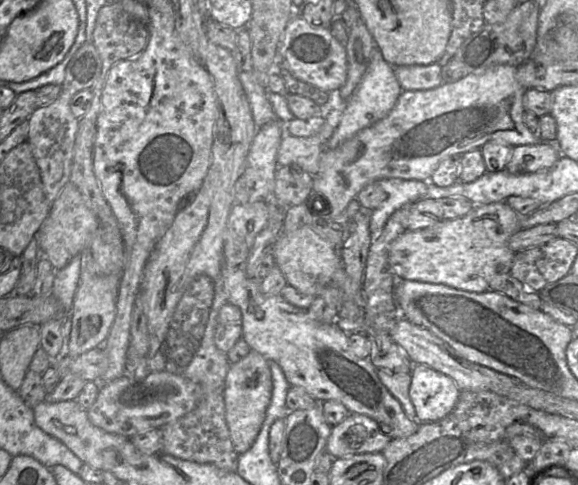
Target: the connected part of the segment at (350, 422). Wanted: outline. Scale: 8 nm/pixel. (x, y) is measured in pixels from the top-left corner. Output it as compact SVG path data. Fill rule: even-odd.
M349 414L332 427L326 451L333 459L382 452L391 440L372 418L362 414Z

